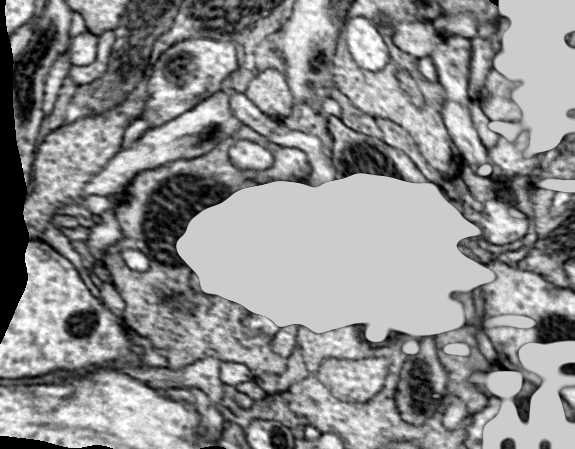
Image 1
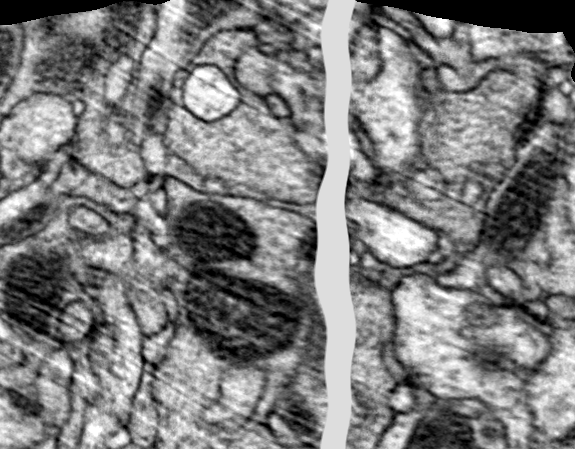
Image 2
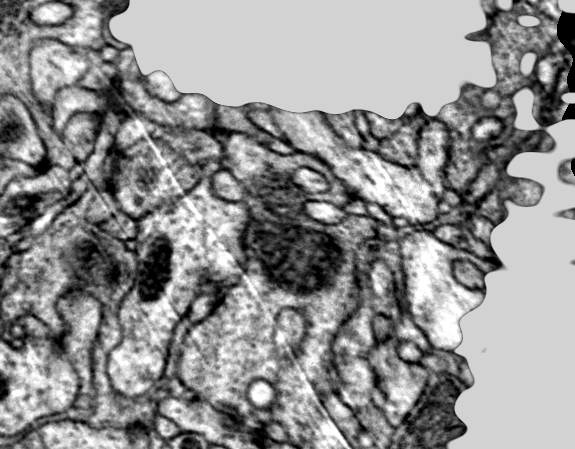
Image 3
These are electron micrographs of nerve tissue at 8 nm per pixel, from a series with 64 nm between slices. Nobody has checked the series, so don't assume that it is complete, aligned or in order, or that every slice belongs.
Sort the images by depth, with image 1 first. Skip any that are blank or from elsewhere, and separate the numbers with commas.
1, 2, 3

